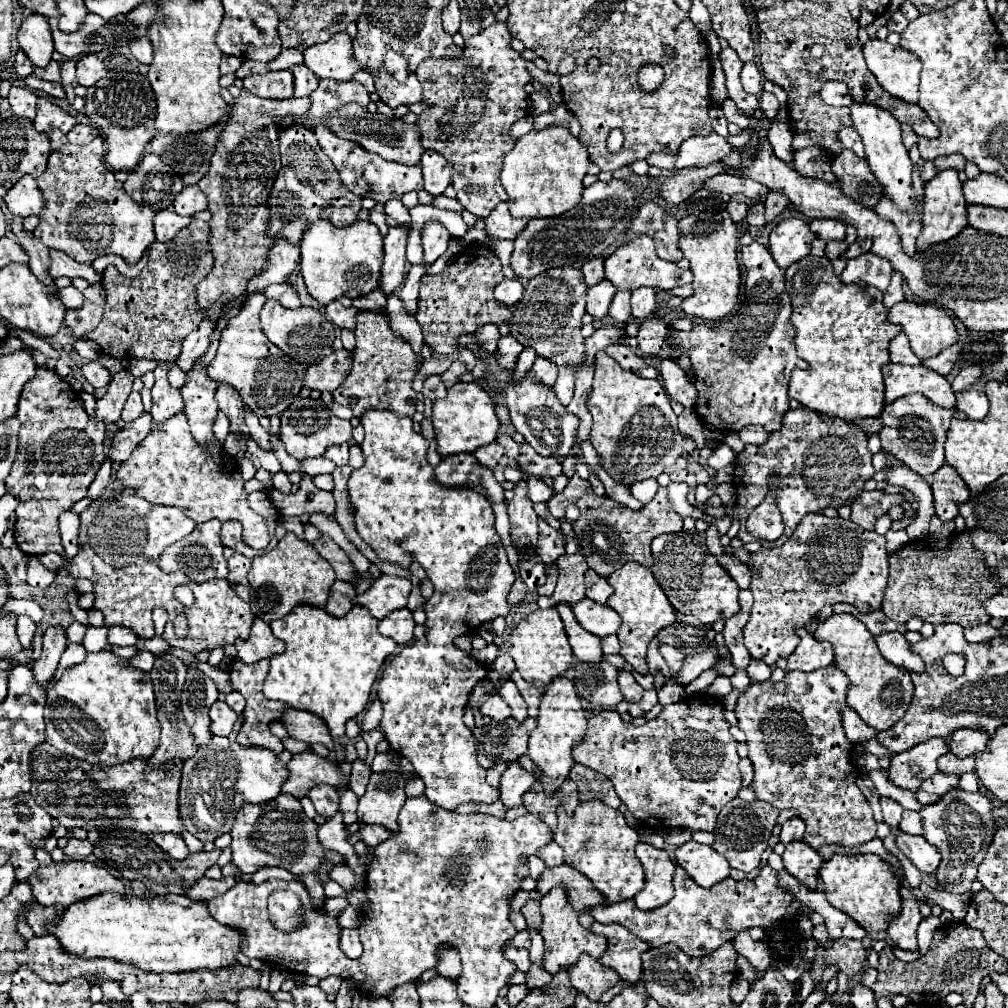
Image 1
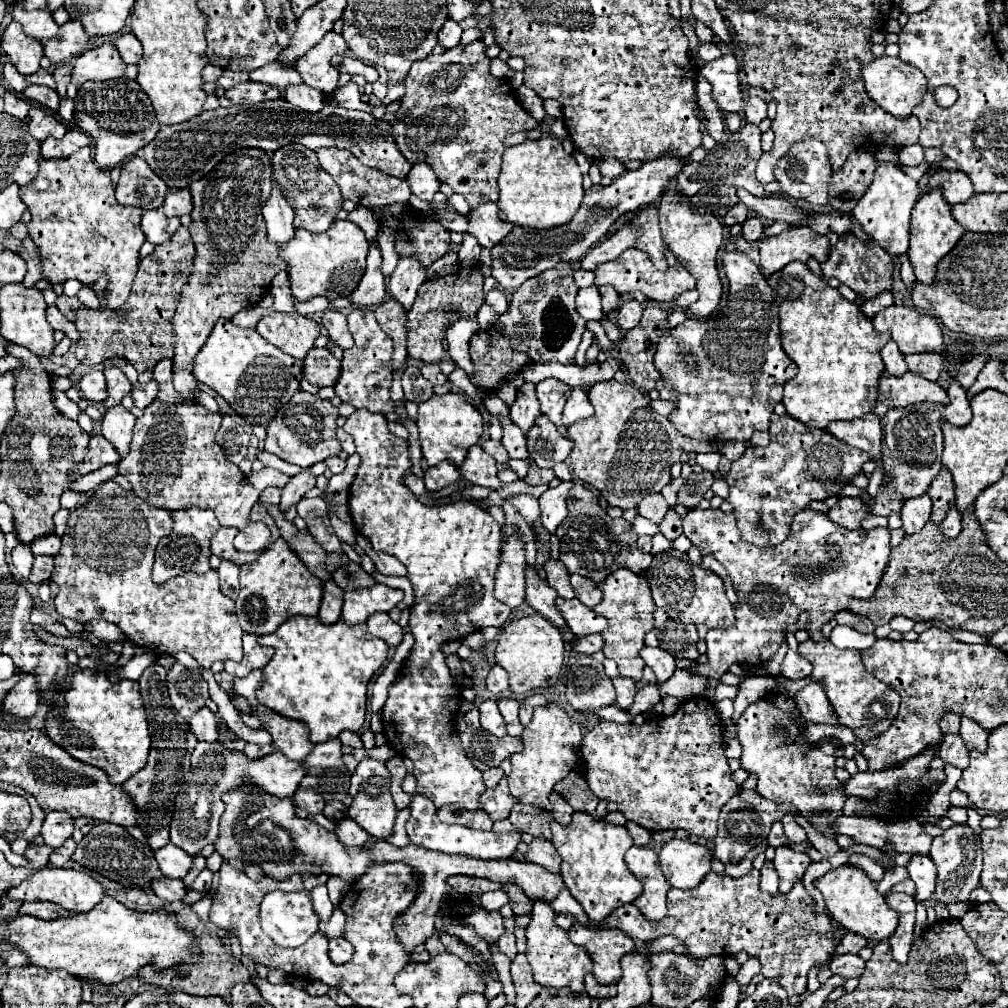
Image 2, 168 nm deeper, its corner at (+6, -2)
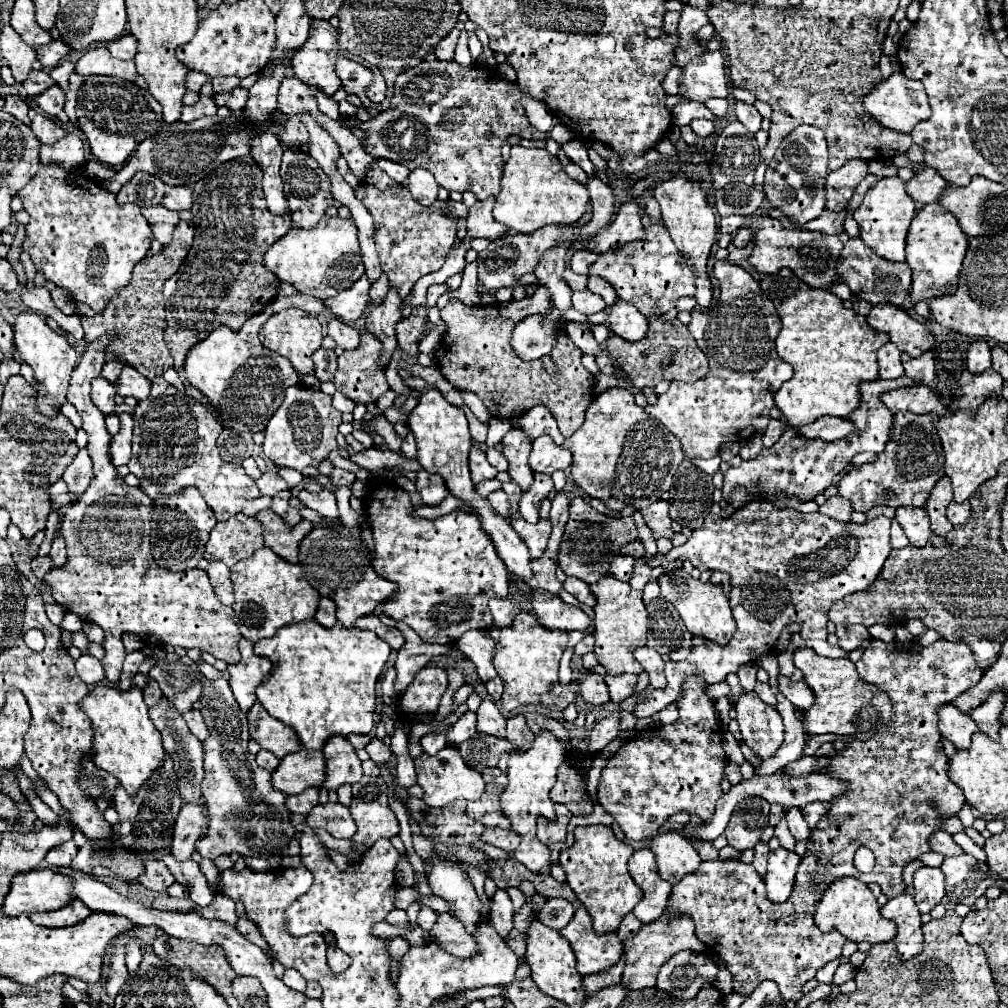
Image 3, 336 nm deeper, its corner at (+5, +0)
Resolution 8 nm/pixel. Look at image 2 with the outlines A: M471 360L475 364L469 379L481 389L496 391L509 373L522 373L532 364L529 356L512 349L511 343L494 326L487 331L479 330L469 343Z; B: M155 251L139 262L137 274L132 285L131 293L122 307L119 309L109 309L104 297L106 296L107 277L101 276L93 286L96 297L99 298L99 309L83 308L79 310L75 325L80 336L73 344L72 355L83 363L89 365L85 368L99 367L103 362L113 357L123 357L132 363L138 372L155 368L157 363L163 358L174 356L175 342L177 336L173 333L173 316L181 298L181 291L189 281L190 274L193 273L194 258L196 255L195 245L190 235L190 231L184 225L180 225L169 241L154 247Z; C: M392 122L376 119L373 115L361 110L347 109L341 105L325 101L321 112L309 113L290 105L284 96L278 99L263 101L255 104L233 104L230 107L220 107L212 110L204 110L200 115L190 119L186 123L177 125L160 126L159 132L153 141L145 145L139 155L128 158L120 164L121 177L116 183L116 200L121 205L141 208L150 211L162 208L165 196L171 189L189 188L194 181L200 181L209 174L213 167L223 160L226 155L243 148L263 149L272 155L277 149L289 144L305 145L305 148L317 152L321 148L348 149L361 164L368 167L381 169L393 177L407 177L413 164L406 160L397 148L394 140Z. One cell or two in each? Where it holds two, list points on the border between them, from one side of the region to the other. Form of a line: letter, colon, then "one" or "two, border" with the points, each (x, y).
A: one
B: one
C: two, border (140, 153), (148, 166), (170, 189)

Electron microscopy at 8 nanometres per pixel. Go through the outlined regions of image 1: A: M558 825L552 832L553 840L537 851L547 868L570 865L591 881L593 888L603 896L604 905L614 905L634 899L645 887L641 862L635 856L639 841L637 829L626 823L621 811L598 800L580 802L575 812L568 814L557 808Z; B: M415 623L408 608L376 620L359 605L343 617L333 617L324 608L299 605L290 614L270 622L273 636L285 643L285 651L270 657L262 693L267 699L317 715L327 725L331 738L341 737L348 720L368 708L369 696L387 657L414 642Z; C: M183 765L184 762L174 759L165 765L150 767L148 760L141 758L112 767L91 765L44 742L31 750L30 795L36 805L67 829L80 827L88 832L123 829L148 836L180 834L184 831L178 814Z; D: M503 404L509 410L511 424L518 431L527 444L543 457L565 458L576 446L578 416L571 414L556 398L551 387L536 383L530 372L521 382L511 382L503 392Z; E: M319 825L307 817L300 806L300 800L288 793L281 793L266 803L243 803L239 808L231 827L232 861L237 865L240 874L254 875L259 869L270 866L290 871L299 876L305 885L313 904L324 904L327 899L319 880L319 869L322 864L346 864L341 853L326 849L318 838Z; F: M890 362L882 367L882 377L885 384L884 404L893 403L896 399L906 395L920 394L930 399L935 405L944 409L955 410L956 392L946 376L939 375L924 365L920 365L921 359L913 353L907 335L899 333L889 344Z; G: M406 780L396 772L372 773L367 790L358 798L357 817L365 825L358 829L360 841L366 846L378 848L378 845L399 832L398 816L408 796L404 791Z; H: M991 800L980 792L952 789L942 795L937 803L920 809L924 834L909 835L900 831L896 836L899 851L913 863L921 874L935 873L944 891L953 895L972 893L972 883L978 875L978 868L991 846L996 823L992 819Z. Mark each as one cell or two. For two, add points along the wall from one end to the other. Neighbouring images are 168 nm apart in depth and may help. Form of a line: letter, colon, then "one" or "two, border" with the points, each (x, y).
A: two, border (553, 840), (563, 850), (564, 863)
B: two, border (379, 620), (377, 623), (378, 631), (384, 636), (391, 638), (399, 646)
C: one
D: one
E: one
F: two, border (889, 362), (904, 363), (919, 364)
G: two, border (365, 824), (379, 824), (384, 826), (391, 834)
H: two, border (922, 835), (940, 855), (940, 861), (935, 872)

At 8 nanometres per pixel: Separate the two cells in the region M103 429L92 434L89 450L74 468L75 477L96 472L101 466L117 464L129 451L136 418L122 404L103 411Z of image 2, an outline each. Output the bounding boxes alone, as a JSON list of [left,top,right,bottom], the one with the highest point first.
[[98,404,136,458],[74,432,122,477]]

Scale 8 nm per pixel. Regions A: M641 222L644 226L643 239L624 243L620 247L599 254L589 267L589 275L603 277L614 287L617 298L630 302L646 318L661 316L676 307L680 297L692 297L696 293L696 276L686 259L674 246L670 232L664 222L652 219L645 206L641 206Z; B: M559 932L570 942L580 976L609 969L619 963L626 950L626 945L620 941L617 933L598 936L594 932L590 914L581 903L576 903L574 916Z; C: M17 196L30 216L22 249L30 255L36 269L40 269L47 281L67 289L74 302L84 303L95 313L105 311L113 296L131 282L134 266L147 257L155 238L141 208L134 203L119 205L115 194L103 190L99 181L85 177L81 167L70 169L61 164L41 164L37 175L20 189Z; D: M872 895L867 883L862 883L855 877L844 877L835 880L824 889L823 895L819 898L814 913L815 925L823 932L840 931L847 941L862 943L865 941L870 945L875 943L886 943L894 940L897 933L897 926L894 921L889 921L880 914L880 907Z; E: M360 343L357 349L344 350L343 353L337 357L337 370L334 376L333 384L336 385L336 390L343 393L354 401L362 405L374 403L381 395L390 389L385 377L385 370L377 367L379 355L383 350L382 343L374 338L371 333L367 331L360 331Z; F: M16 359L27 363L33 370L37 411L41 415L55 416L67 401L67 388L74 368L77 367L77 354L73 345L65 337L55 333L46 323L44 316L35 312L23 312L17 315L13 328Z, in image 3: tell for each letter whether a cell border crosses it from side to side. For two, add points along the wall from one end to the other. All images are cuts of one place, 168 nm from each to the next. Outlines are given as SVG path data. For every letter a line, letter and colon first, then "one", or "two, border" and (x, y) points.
A: one
B: one
C: one
D: one
E: one
F: one

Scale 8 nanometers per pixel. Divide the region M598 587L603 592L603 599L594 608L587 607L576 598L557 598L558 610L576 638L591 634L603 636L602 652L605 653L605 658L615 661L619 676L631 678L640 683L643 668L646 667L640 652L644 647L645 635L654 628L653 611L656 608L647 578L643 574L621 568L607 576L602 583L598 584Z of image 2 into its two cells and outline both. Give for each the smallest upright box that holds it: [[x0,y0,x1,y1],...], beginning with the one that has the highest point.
[[594,568,655,683],[556,598,608,638]]

